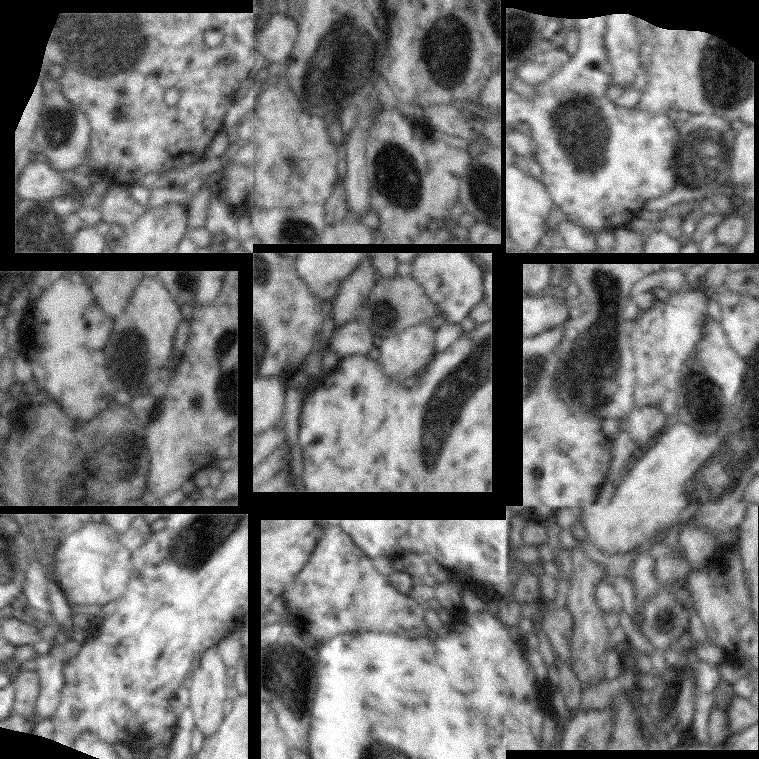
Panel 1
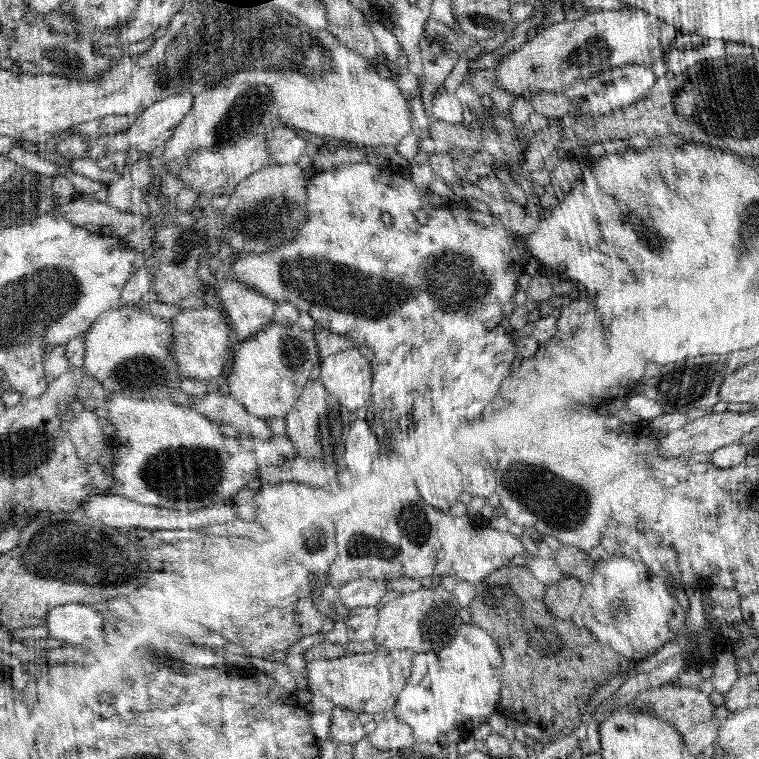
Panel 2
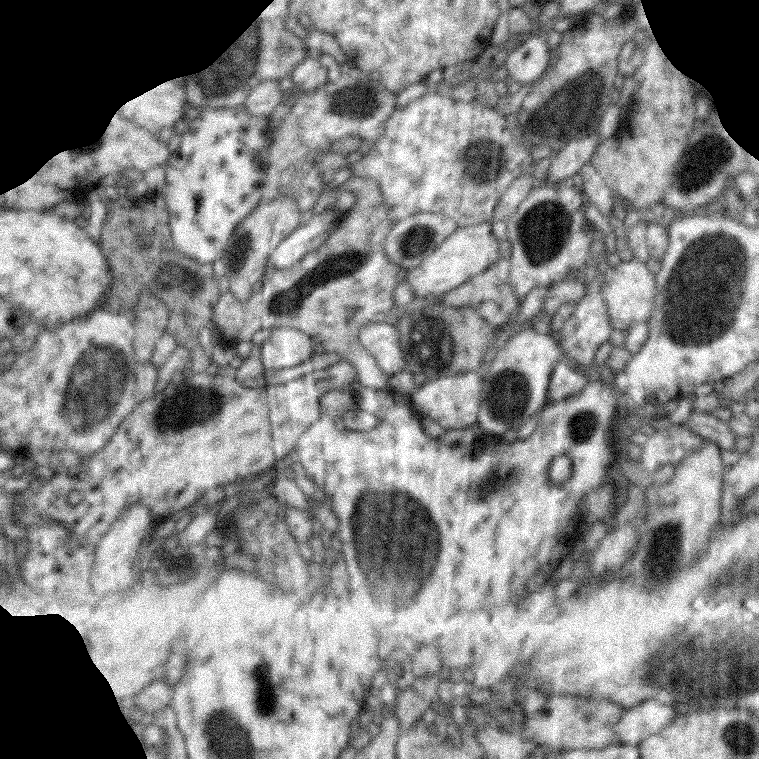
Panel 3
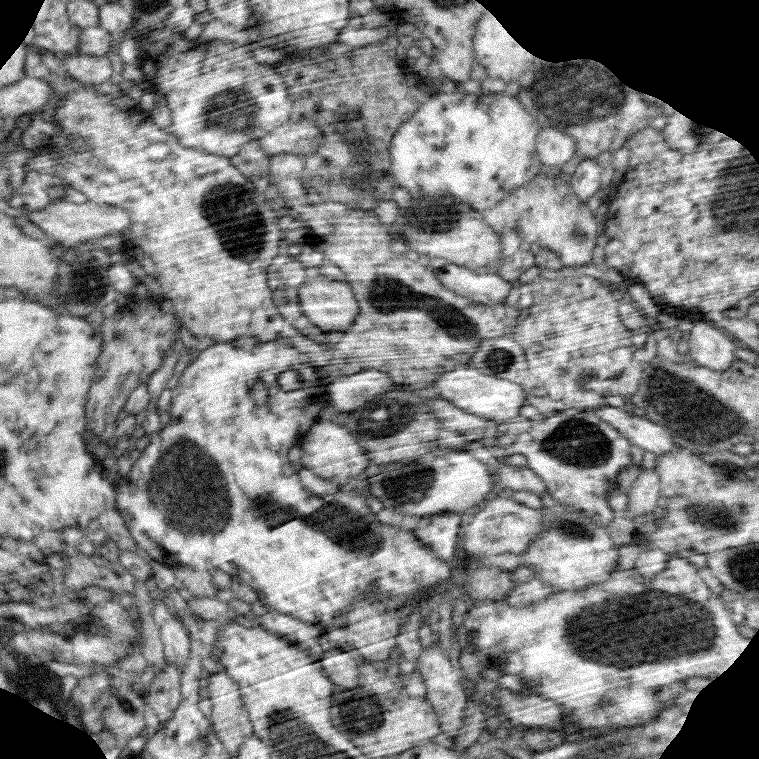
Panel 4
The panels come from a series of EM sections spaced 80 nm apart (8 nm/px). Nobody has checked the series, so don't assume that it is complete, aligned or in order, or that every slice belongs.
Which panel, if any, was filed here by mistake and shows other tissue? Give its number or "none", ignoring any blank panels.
none

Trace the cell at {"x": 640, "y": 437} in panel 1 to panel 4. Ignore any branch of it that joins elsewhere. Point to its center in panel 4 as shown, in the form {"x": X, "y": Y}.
{"x": 338, "y": 666}

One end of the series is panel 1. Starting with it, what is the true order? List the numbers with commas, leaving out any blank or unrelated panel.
1, 2, 4, 3

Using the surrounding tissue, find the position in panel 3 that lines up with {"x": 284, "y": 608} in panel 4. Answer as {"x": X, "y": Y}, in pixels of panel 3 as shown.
{"x": 507, "y": 602}

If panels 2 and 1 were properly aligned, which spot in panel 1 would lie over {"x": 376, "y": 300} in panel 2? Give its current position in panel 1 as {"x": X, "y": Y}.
{"x": 446, "y": 400}

